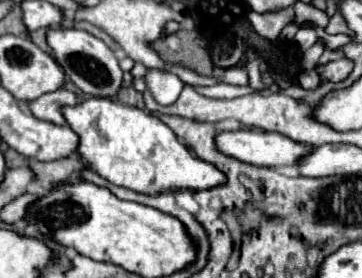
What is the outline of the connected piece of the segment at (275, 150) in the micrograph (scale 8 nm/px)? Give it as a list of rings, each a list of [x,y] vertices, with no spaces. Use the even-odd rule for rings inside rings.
[[[234,130],[216,134],[216,150],[228,154],[240,162],[254,166],[292,166],[308,150],[276,132],[256,132],[256,130]]]

